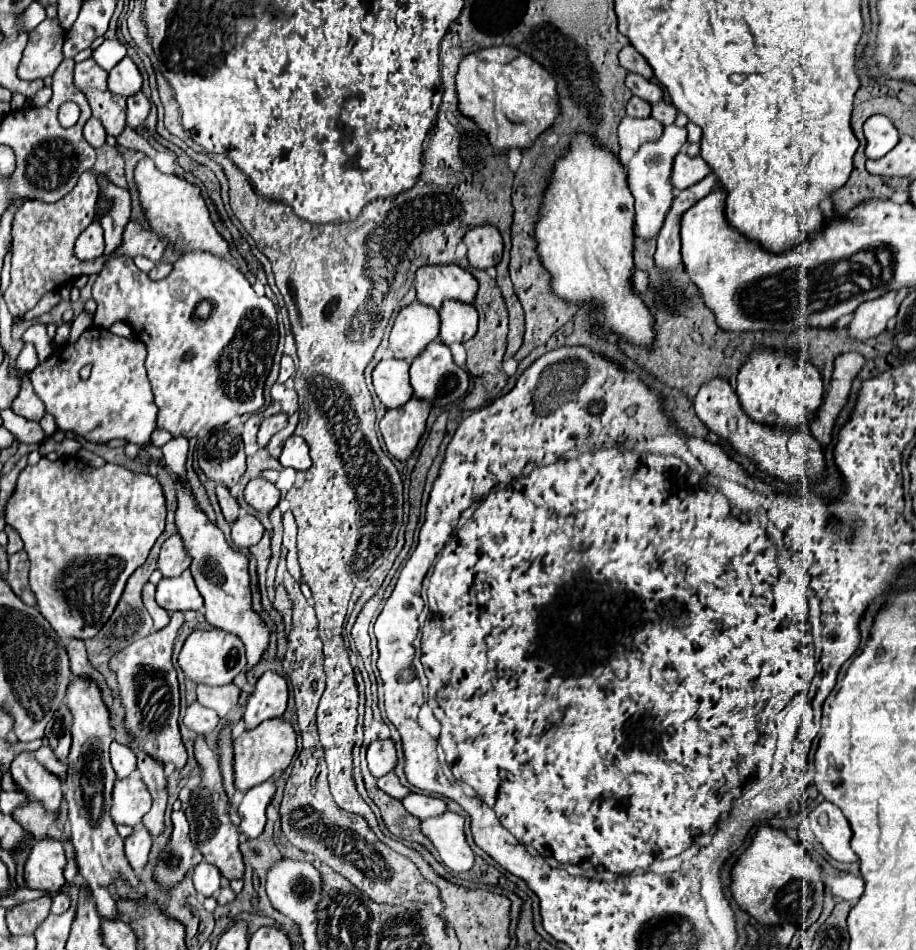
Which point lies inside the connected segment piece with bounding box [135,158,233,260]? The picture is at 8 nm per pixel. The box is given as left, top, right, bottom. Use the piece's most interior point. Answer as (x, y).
(174, 207)

